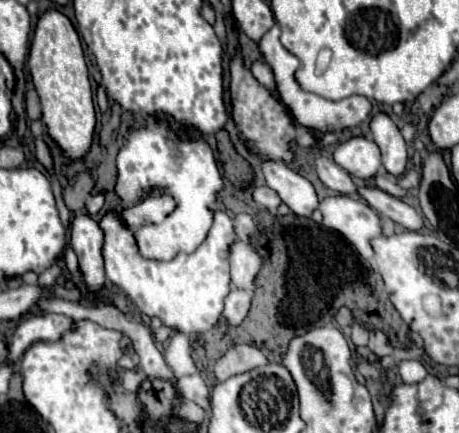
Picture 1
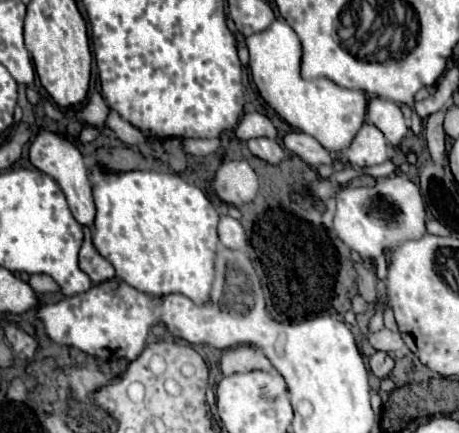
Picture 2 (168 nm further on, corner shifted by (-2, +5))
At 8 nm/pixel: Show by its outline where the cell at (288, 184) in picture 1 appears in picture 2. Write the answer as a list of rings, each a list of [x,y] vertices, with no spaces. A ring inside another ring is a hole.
[[[254,138],[254,140],[248,140],[248,148],[254,156],[266,160],[268,164],[280,164],[286,154],[284,154],[284,148],[276,142],[276,140],[268,140],[268,138]]]

